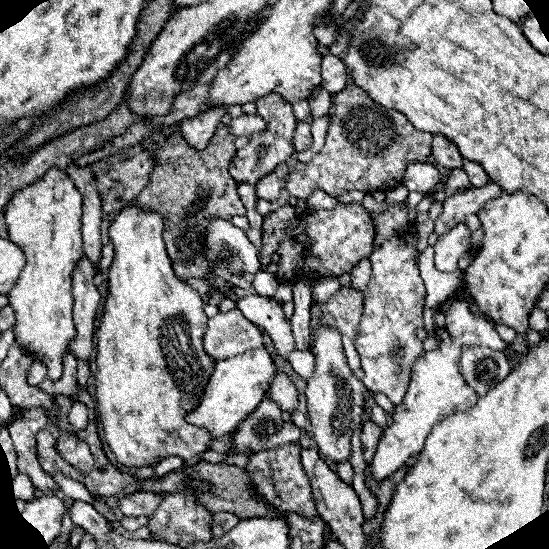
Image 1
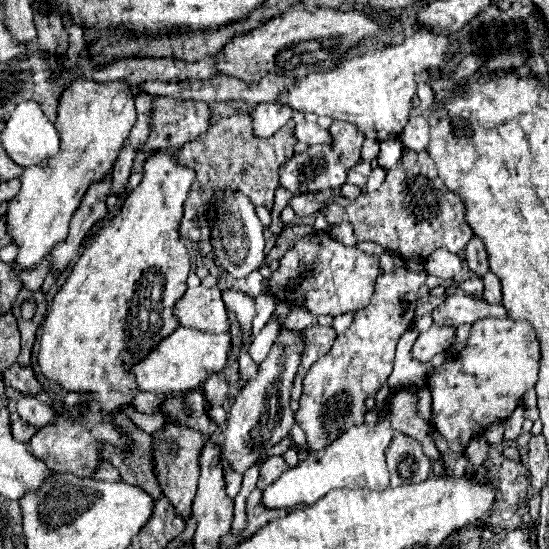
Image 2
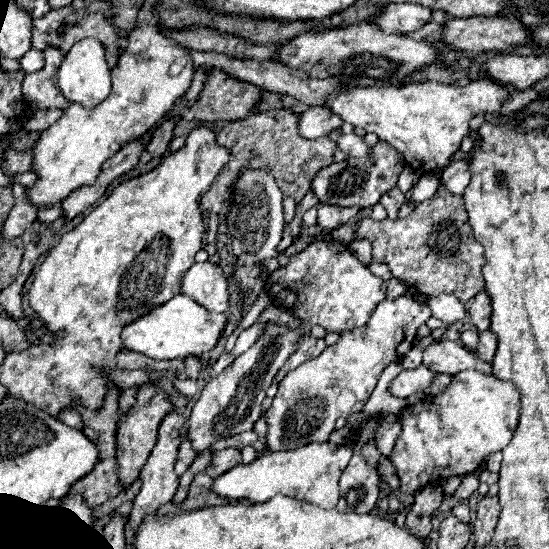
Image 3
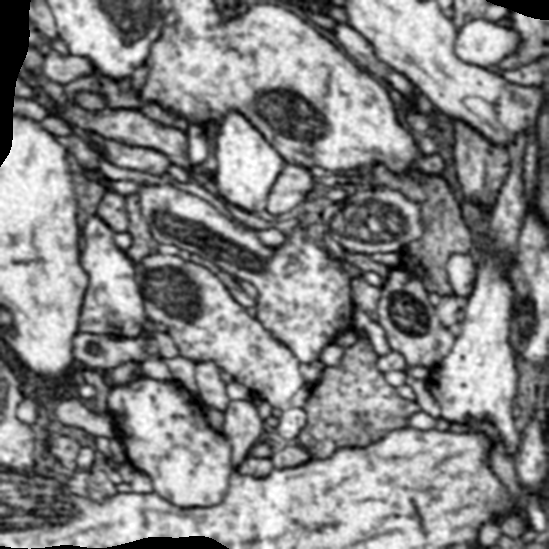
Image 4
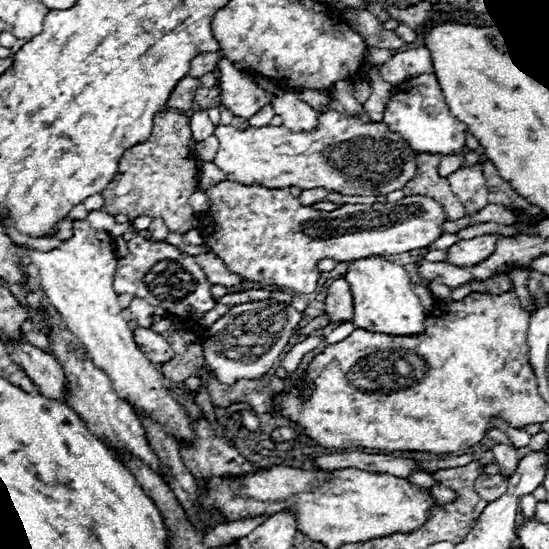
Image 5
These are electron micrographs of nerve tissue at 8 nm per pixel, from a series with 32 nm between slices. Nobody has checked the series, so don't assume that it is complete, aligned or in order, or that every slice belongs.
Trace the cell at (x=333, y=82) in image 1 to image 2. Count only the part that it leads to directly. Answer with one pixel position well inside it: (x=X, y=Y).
(x=416, y=137)

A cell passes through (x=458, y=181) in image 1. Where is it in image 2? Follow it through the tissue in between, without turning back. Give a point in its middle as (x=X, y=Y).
(x=474, y=286)

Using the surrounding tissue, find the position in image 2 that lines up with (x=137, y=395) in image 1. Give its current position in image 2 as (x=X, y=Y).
(x=89, y=318)

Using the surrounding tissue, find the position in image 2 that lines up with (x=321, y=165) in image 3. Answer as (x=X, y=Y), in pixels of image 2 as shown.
(x=283, y=161)

